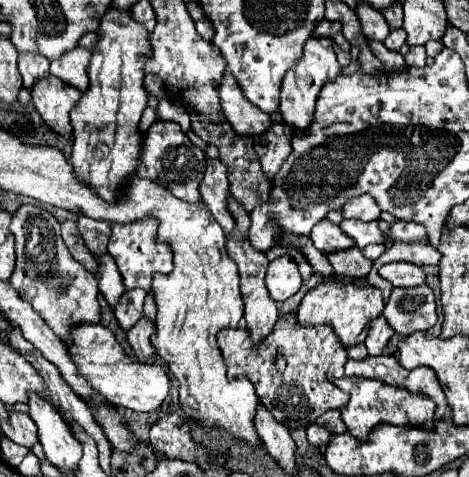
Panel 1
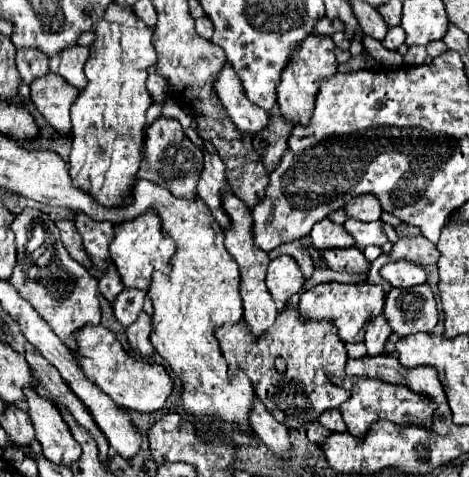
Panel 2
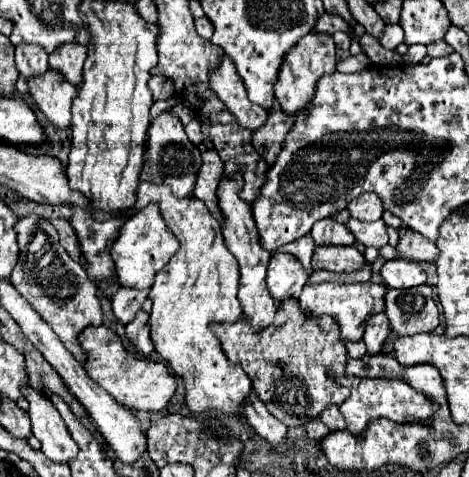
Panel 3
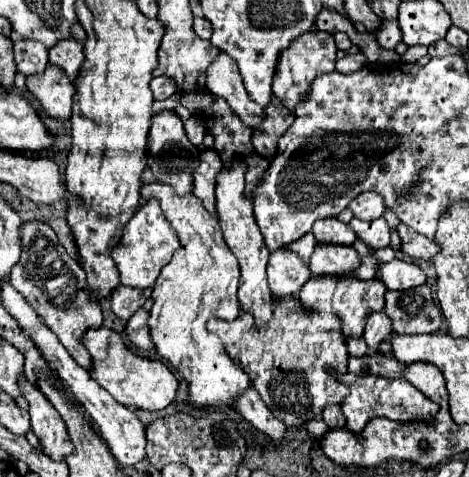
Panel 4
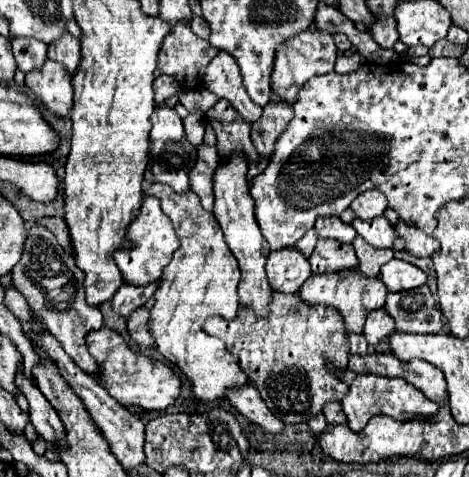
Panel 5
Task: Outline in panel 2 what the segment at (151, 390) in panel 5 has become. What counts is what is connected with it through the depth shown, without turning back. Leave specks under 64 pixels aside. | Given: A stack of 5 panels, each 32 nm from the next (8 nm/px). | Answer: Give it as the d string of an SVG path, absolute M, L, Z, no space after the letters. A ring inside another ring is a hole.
M84 326L76 332L78 348L74 354L80 370L94 382L106 396L110 396L118 406L136 410L136 412L154 412L160 410L172 392L172 378L160 364L150 364L144 360L134 360L116 340L114 332L104 326Z

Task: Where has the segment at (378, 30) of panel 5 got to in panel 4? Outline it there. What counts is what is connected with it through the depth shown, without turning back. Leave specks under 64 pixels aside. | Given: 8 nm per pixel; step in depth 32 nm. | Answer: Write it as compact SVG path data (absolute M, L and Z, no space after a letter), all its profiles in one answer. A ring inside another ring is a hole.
M382 22L380 32L376 34L376 40L382 48L396 48L396 44L402 42L402 30L396 22Z

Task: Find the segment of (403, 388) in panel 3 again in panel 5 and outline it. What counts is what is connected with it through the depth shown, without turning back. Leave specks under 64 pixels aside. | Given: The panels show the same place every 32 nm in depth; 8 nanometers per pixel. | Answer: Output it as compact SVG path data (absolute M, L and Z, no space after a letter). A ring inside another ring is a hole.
M358 374L352 380L350 392L342 400L342 408L348 418L350 430L354 430L354 432L360 432L366 426L366 422L378 414L384 414L384 416L404 422L404 420L428 420L428 418L436 416L436 412L438 412L438 404L428 400L420 390L416 390L406 380L374 376L374 374L364 374L364 376Z

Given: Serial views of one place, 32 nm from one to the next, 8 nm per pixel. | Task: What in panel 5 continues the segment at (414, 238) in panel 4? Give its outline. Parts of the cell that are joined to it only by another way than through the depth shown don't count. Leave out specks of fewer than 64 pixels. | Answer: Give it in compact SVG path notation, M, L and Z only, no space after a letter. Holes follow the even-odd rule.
M402 220L398 222L396 226L398 234L404 238L406 242L406 252L412 254L412 256L418 256L418 258L430 258L438 252L438 244L436 244L436 238L432 236L424 236L424 232L416 232L416 228L412 228L410 224L404 224Z

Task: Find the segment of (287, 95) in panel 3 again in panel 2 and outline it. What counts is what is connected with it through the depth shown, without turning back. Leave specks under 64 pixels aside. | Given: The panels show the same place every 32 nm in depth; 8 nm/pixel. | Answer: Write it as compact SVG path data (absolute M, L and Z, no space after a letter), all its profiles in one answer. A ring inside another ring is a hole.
M310 34L304 40L304 44L300 46L300 52L296 54L296 60L292 60L292 64L284 70L284 76L280 78L280 88L278 88L280 114L292 124L306 126L310 122L310 118L312 118L316 94L320 90L322 80L334 76L336 72L338 72L338 62L336 62L336 56L334 56L332 38Z

